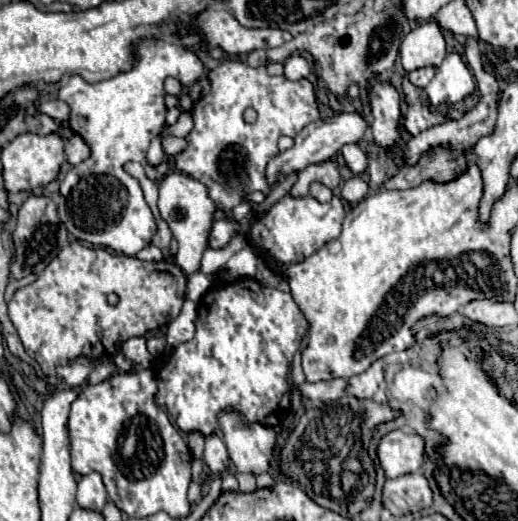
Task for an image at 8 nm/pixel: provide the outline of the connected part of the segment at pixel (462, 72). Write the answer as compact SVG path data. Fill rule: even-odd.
M449 53L437 69L433 81L425 87L427 99L433 107L457 103L475 89L475 77L459 53Z

